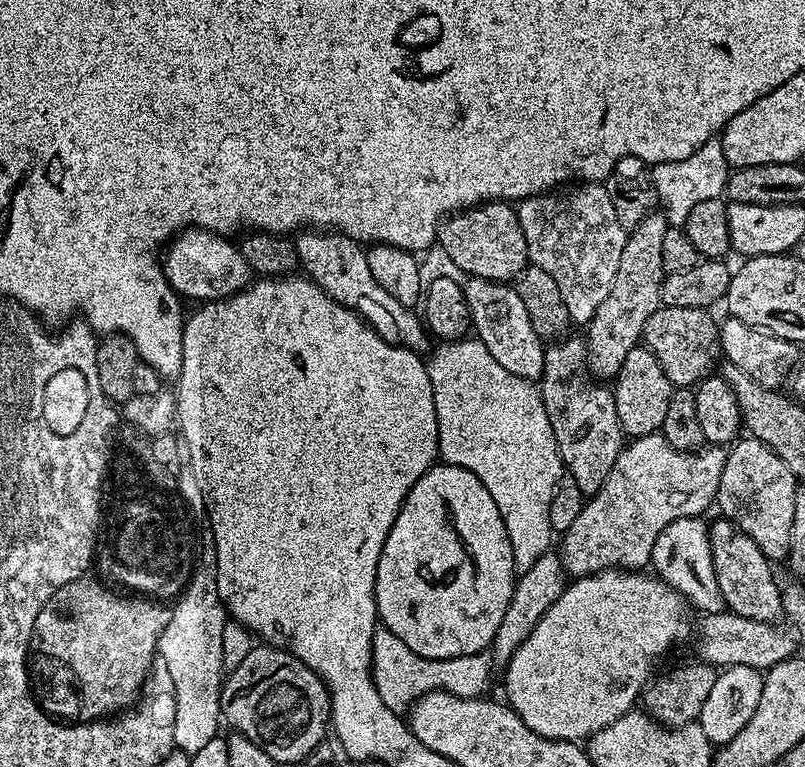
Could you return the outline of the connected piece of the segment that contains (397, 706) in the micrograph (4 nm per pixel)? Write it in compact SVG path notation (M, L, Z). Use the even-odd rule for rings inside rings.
M378 626L372 639L372 681L382 702L391 712L404 714L428 692L450 692L454 696L479 697L494 669L491 655L457 656L455 660L427 660L410 650L389 628Z

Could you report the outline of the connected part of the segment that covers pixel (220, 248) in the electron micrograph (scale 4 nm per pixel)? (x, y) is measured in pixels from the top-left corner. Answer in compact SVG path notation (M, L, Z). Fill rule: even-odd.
M189 230L181 232L167 245L162 256L164 266L164 276L170 282L175 291L184 298L189 296L196 302L211 302L213 300L227 300L229 296L243 292L249 284L253 283L254 271L250 263L242 256L239 247L235 243L231 244L231 239L217 236L214 232L203 230Z

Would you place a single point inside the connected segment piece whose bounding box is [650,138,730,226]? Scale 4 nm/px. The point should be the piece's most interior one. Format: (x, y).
(680, 186)

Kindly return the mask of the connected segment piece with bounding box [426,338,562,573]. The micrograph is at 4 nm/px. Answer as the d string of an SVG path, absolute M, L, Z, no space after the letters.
M477 338L444 342L439 347L426 360L438 418L439 459L470 470L490 490L510 534L517 573L525 572L538 562L538 558L549 555L551 548L548 547L554 539L550 526L550 498L554 498L554 490L562 475L560 448L540 397L540 389L533 381L510 374Z

